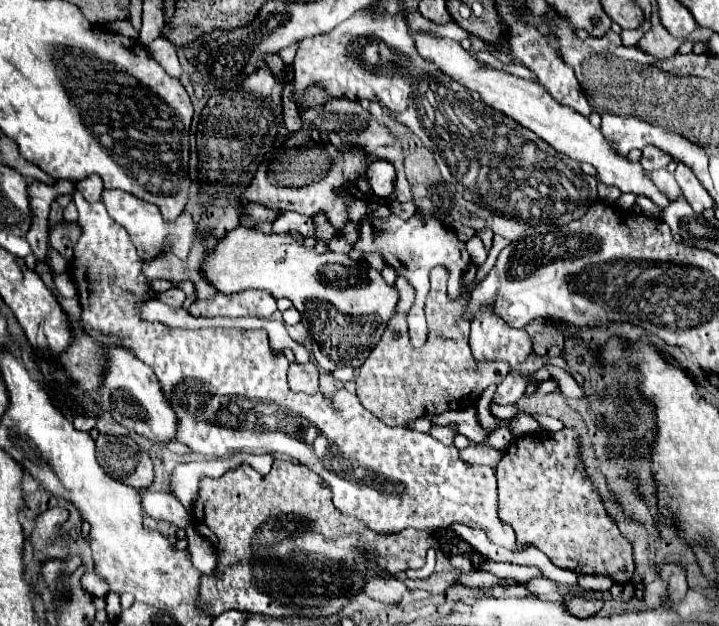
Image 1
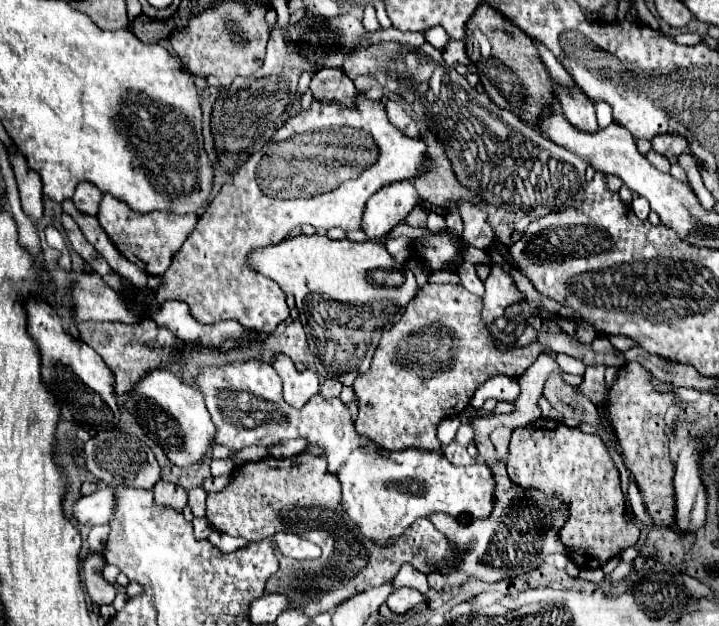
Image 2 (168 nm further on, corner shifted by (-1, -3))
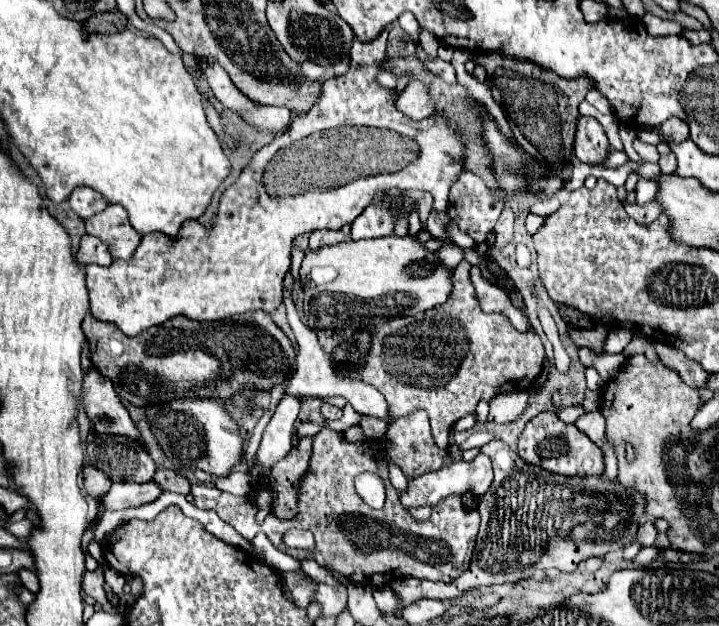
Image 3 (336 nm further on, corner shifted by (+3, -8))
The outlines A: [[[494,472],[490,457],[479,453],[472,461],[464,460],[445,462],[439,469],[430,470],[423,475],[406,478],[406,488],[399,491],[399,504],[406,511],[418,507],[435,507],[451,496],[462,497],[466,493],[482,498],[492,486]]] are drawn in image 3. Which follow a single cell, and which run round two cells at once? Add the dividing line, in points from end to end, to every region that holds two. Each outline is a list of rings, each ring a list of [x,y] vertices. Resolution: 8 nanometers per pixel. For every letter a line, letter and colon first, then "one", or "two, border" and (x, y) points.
A: one

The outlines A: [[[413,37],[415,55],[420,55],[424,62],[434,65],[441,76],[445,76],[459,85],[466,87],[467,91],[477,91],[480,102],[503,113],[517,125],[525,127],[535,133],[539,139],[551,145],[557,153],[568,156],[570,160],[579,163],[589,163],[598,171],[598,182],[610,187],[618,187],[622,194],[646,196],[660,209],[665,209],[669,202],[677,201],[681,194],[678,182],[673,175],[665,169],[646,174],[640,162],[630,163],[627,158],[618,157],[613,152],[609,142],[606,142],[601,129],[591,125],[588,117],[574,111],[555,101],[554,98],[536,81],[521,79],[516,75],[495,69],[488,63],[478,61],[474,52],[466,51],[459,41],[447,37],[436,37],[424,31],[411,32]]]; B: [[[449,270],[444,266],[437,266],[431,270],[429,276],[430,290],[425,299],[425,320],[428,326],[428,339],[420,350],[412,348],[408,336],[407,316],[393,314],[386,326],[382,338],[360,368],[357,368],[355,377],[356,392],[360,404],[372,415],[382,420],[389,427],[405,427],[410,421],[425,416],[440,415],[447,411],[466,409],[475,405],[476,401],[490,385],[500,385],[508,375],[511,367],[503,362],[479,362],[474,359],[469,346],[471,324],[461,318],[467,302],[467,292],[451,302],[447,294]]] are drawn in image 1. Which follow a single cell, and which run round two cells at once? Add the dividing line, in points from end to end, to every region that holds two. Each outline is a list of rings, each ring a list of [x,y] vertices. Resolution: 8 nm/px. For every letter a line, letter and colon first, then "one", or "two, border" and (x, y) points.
A: two, border (649, 174), (650, 180), (668, 202)
B: one

